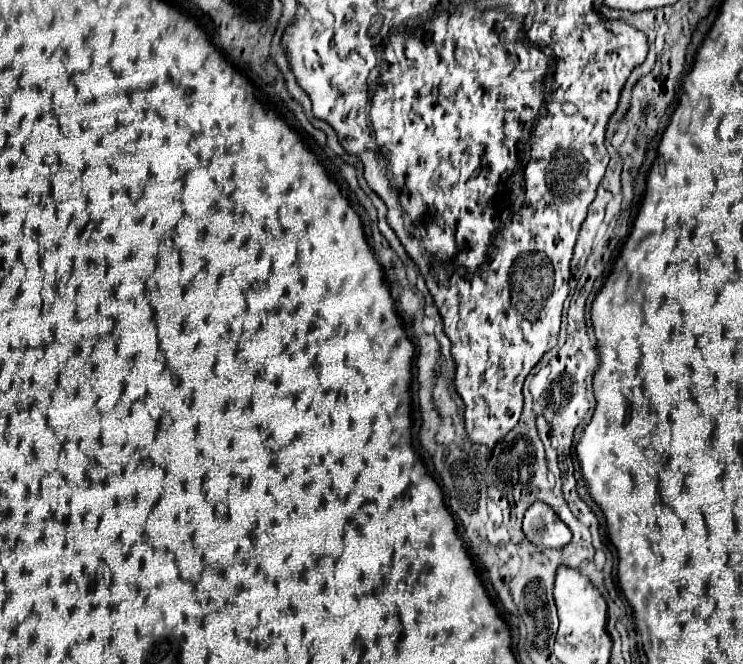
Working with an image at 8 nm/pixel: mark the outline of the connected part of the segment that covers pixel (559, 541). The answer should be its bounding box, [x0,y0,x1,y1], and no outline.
[524,501,572,547]

